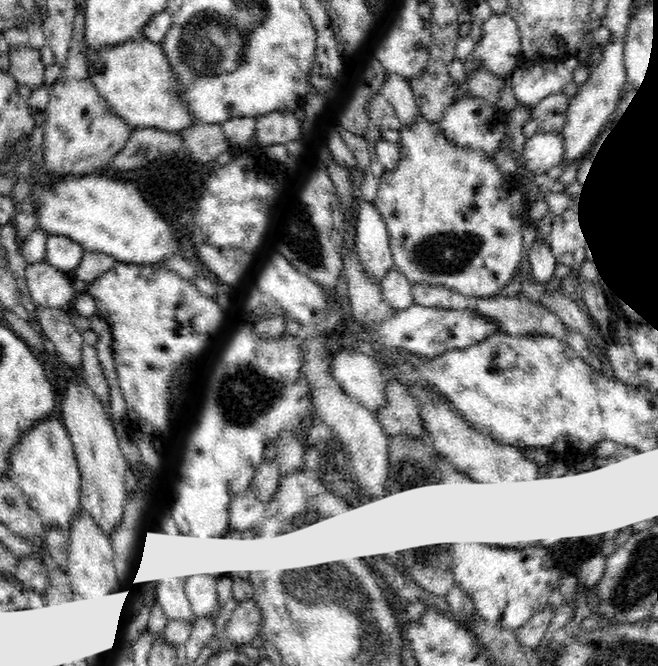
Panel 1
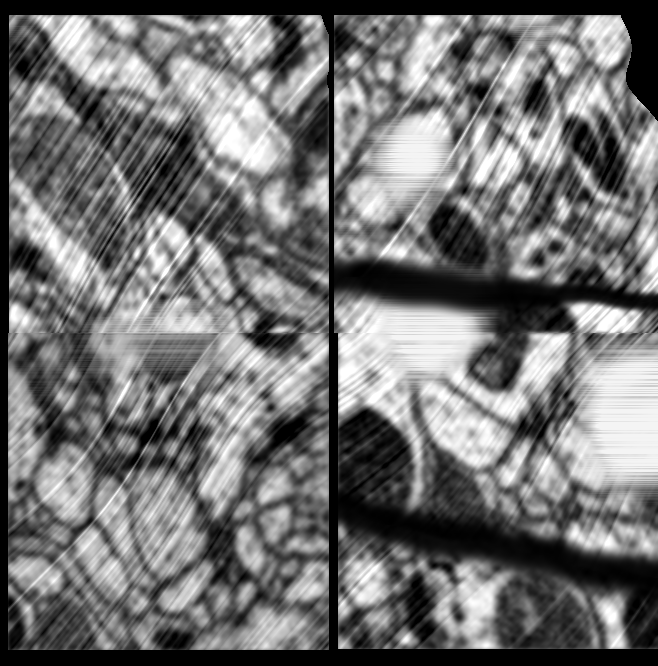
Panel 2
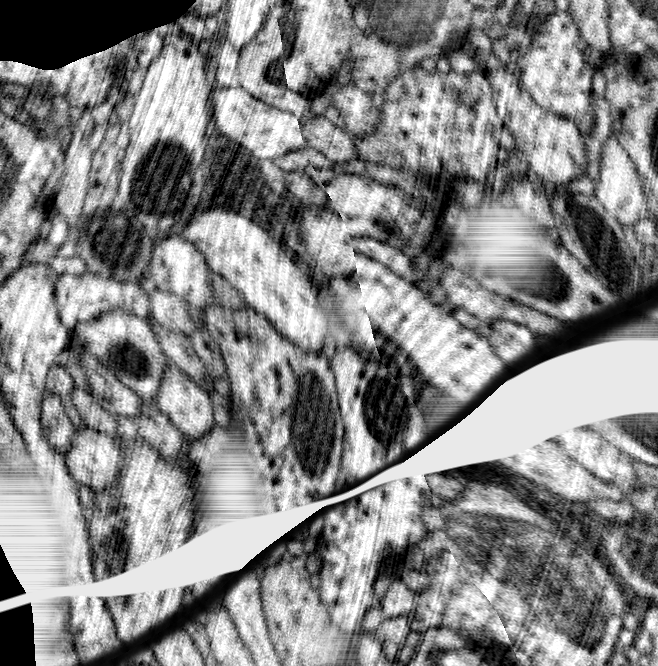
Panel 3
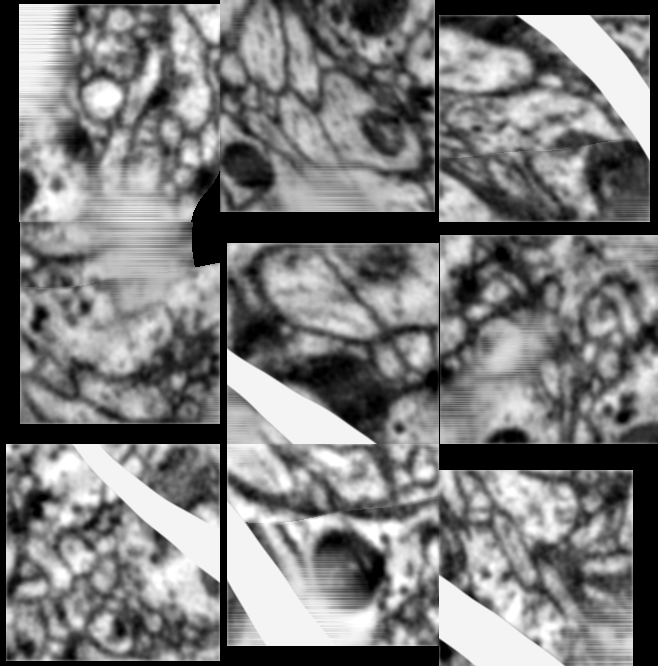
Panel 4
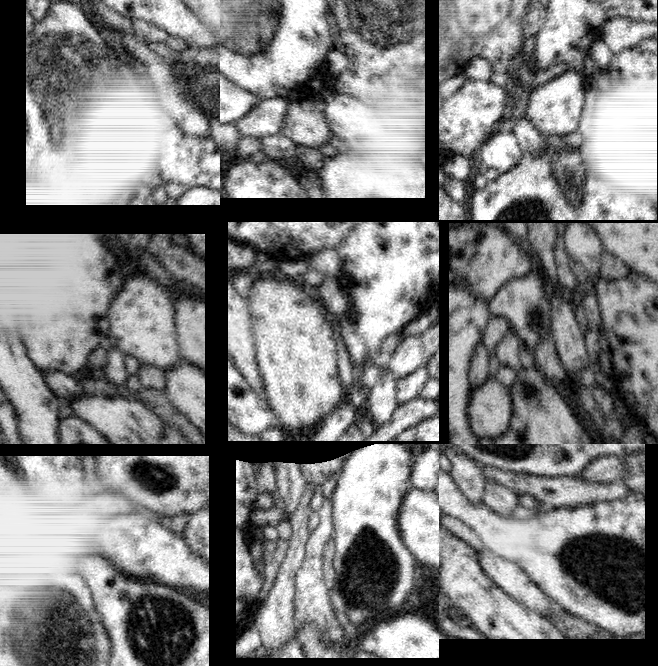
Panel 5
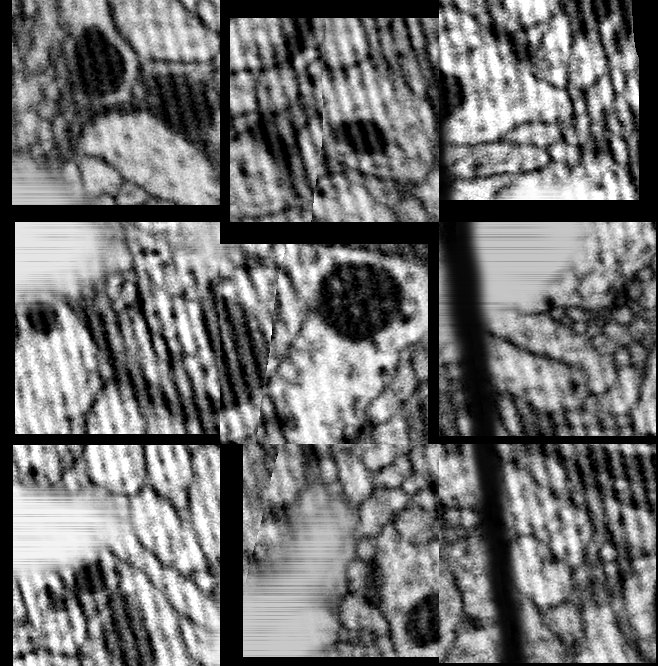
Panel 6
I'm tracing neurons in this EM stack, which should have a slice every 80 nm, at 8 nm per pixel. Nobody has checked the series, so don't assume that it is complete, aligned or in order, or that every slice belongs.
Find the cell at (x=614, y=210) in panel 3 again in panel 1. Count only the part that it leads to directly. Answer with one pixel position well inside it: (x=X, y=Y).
(x=543, y=152)

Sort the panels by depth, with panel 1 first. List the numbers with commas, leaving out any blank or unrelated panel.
1, 4, 6, 5, 2, 3

